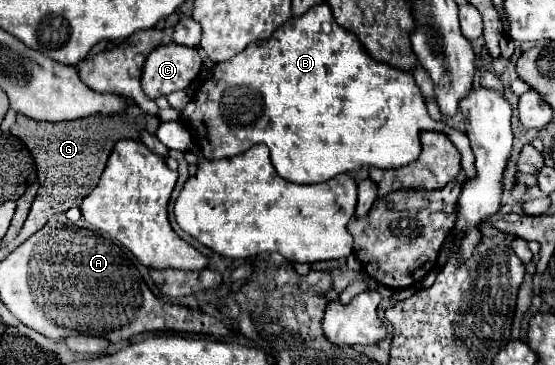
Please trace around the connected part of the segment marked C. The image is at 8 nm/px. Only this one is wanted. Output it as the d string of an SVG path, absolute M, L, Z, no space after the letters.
M166 43L166 45L156 47L156 51L148 55L144 63L144 71L142 71L142 89L150 99L168 97L170 93L182 91L190 83L194 83L200 71L202 71L202 59L196 49L180 47L178 43Z

